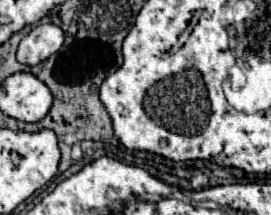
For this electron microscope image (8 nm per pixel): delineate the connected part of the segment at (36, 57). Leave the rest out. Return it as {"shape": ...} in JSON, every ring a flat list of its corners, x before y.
{"shape":[[40,24,22,38,16,52,16,60,26,66,36,66,48,60,54,52,58,52,62,42,64,32,56,24]]}

